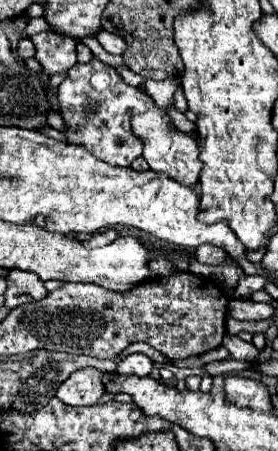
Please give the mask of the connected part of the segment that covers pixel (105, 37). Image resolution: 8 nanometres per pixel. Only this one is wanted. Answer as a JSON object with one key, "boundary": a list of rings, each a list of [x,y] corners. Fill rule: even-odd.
{"boundary":[[[101,29],[101,31],[97,33],[97,41],[101,43],[101,47],[103,47],[107,53],[117,53],[117,55],[121,55],[121,53],[125,51],[125,41],[123,41],[119,35],[109,33],[109,31],[105,31],[105,29]]]}

